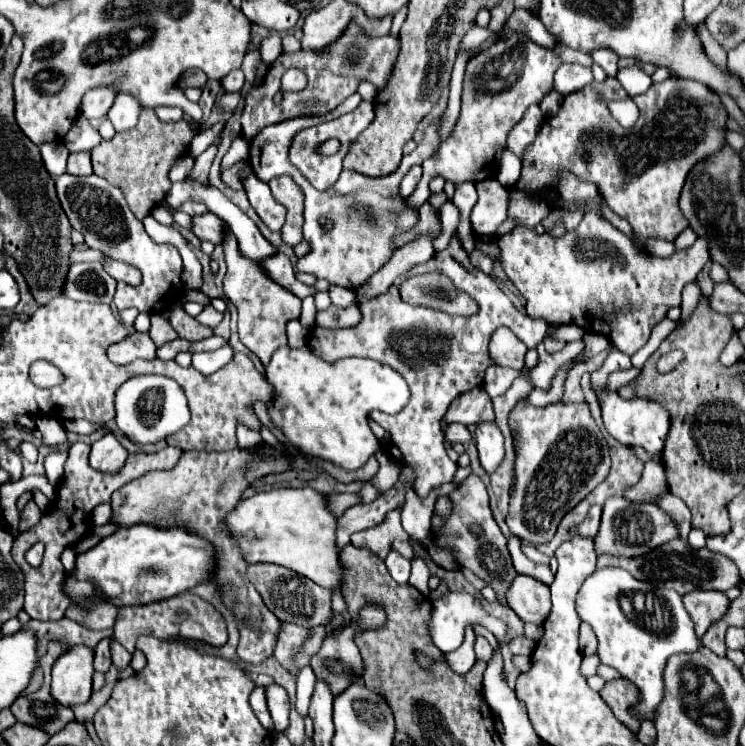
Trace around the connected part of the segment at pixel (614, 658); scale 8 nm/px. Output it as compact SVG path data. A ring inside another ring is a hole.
M606 566L594 570L586 578L576 596L576 606L580 618L596 632L598 656L602 664L620 670L624 678L640 688L640 704L632 706L634 716L652 720L664 694L662 670L666 658L676 652L694 652L700 646L700 640L694 634L694 624L682 604L682 596L676 590L648 586L646 582L632 578L632 574L624 568ZM620 594L626 594L632 600L630 612L620 608Z

